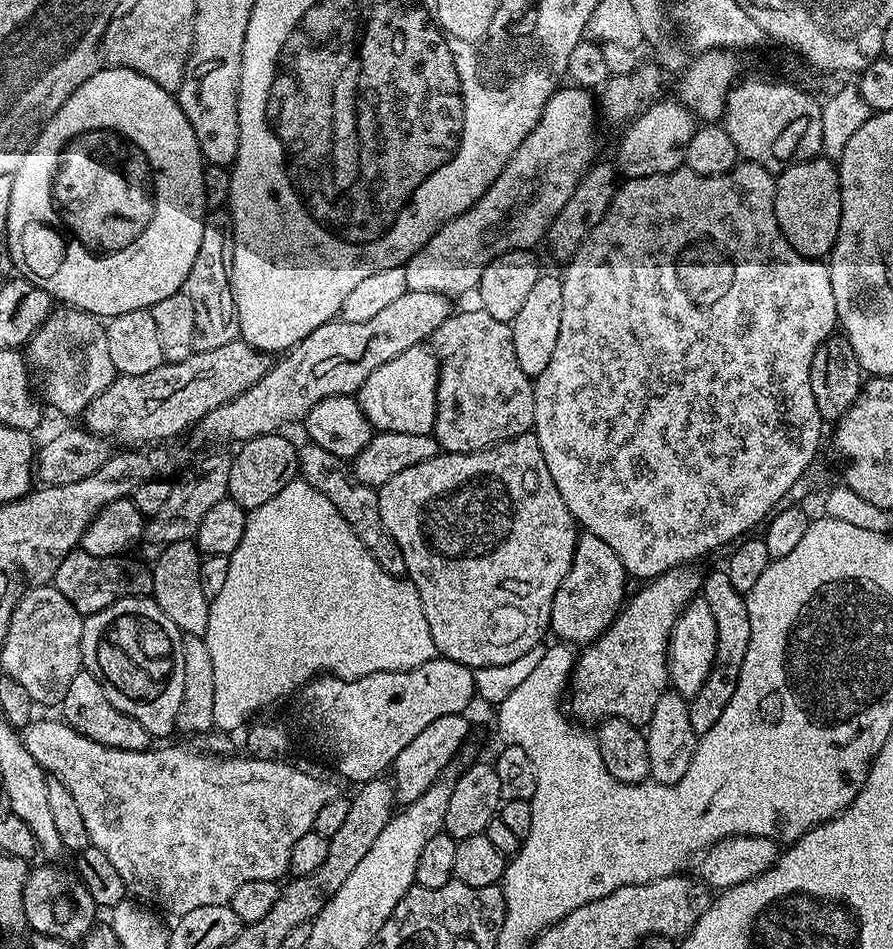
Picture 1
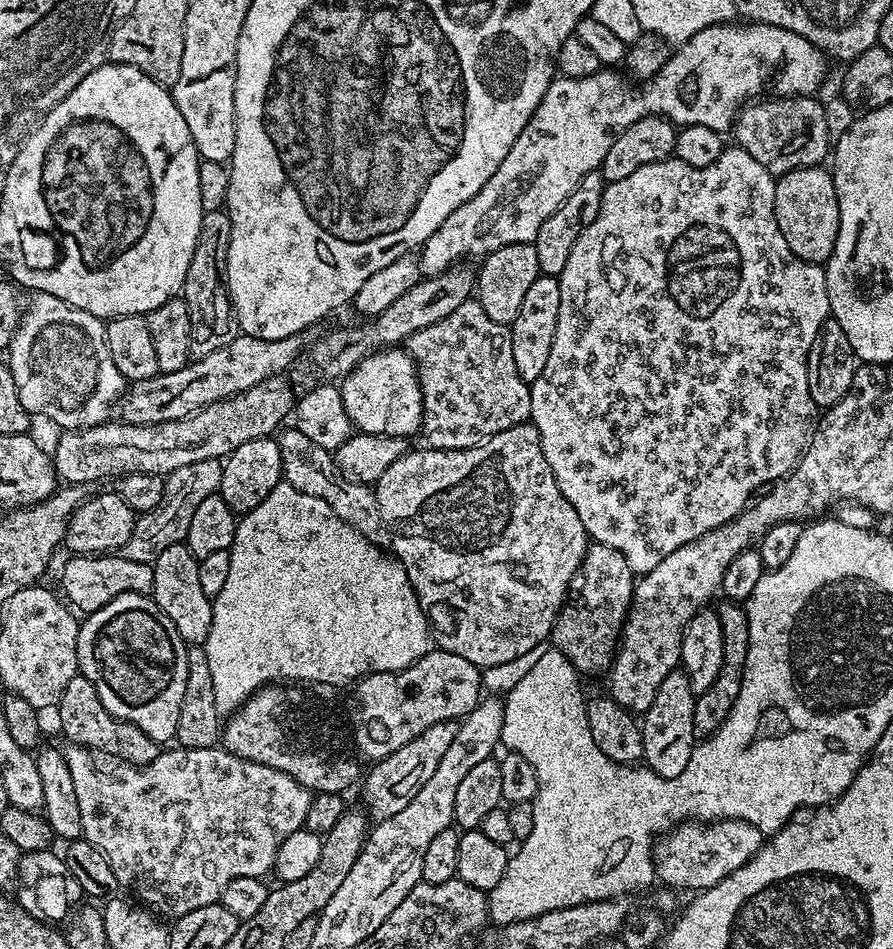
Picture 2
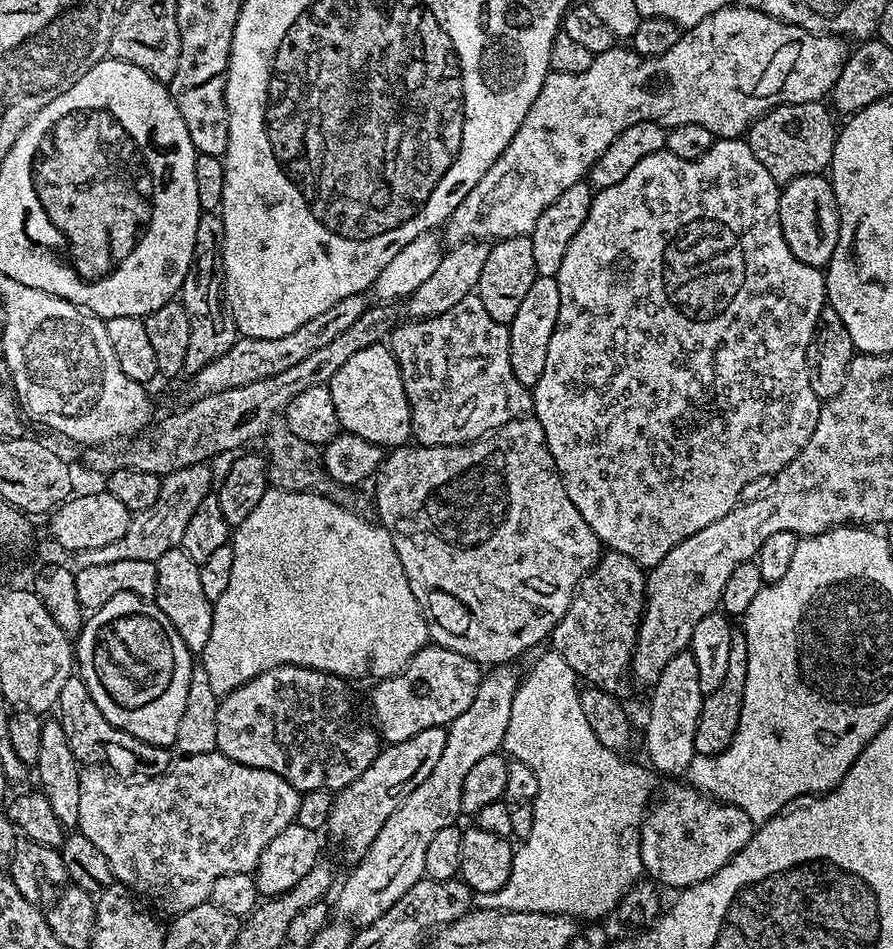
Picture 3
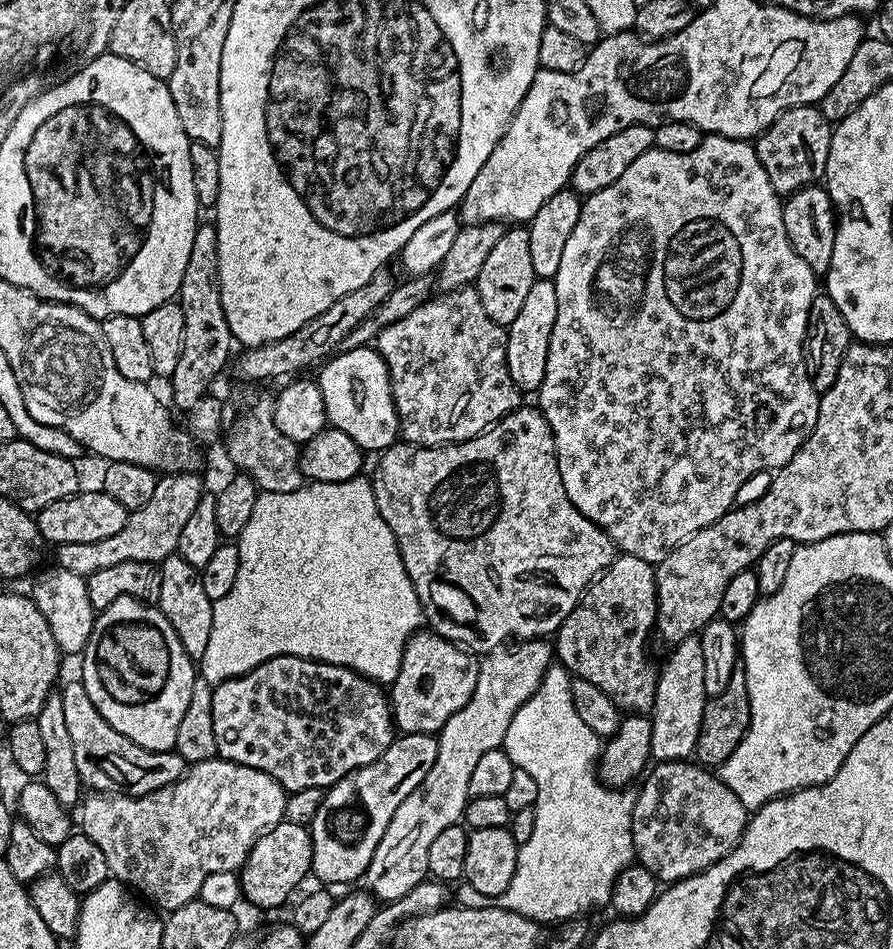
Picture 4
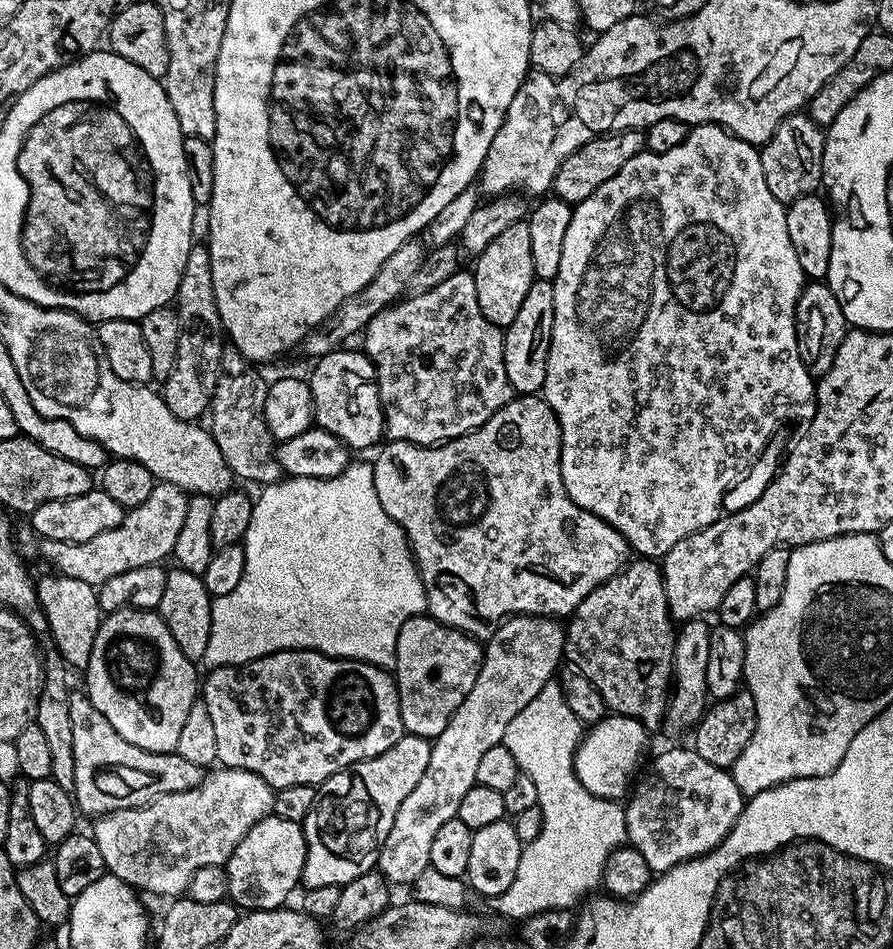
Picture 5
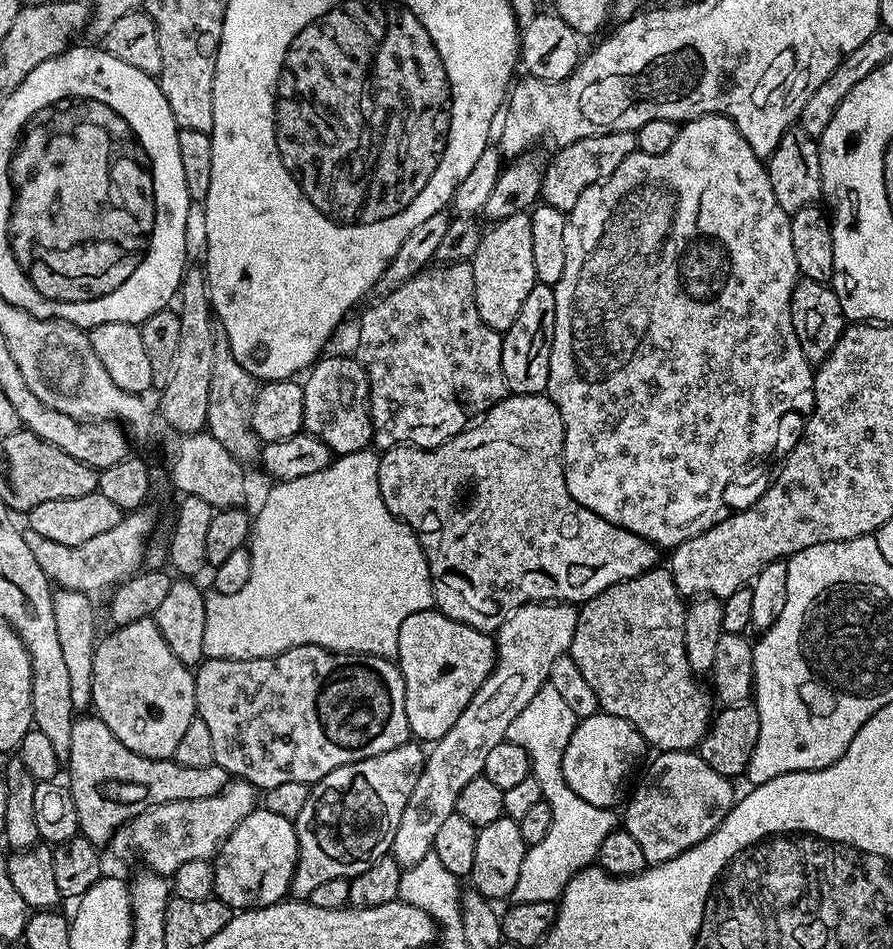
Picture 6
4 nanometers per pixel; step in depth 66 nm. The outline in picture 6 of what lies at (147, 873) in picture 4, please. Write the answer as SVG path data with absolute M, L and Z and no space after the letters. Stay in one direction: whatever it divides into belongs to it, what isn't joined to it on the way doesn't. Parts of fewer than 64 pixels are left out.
M233 779L214 798L179 800L148 808L112 835L110 851L124 860L137 856L147 871L168 878L186 862L215 857L234 826L253 812L257 804L257 789L244 780Z

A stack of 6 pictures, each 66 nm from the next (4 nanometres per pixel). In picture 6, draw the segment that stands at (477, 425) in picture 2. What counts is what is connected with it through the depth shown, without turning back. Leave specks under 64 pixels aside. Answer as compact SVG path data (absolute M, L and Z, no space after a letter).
M471 263L440 264L429 266L419 272L408 282L402 282L398 290L379 297L360 316L360 333L356 336L355 359L364 367L368 375L368 413L372 419L372 444L377 449L387 450L397 446L411 446L414 448L437 448L447 440L453 440L459 432L469 427L470 422L489 412L495 404L509 395L508 384L502 374L502 346L501 333L496 332L486 322L482 322L482 314L478 314L478 306L474 298L474 270Z

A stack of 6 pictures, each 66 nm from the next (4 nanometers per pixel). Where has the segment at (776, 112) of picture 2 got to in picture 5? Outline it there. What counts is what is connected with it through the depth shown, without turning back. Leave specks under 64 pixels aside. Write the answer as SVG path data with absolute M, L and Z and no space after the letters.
M803 111L793 112L774 130L772 137L759 149L762 162L762 175L766 177L766 187L770 194L786 206L798 198L813 195L821 187L822 158L824 157L824 138L826 132L815 124Z

